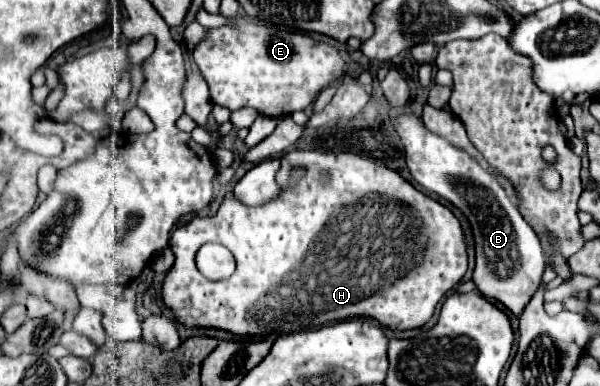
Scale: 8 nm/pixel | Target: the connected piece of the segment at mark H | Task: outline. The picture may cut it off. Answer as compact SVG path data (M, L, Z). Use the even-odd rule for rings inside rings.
M293 150L281 158L281 168L277 172L277 184L283 192L279 194L279 198L275 198L263 206L251 208L251 206L241 204L233 194L227 194L215 216L191 220L189 224L183 224L181 228L177 228L171 234L169 246L171 246L173 254L177 254L177 260L163 280L161 294L163 294L163 304L175 314L177 322L181 322L185 328L217 328L217 330L231 332L235 336L271 336L271 334L281 336L281 334L293 334L299 330L323 326L327 322L339 322L339 320L347 320L347 318L357 316L357 318L373 318L381 326L389 328L391 332L405 332L405 330L415 330L415 328L425 326L431 320L431 316L435 314L435 306L439 304L439 300L449 290L453 290L467 272L467 248L465 248L461 224L455 218L455 214L445 204L441 204L435 198L425 196L423 192L413 188L397 170L387 168L377 160L363 158L363 156L353 154L351 151L335 154L335 152L318 152L315 150ZM295 166L305 168L303 178L297 178L297 180L291 178L291 170ZM323 172L329 174L329 182L321 180ZM205 242L219 242L231 250L231 254L235 256L235 262L237 262L237 270L233 272L231 278L221 280L221 282L213 282L213 280L207 280L205 276L199 274L199 270L195 266L195 252Z

